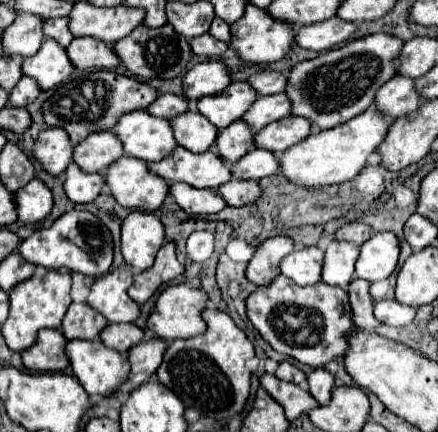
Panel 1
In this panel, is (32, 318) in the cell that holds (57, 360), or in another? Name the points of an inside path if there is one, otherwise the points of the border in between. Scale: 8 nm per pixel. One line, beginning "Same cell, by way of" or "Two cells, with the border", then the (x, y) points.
Two cells, with the border (20, 354), (24, 351), (28, 351), (29, 348), (32, 348), (37, 343), (40, 331), (47, 328), (50, 328), (51, 330), (60, 329)

